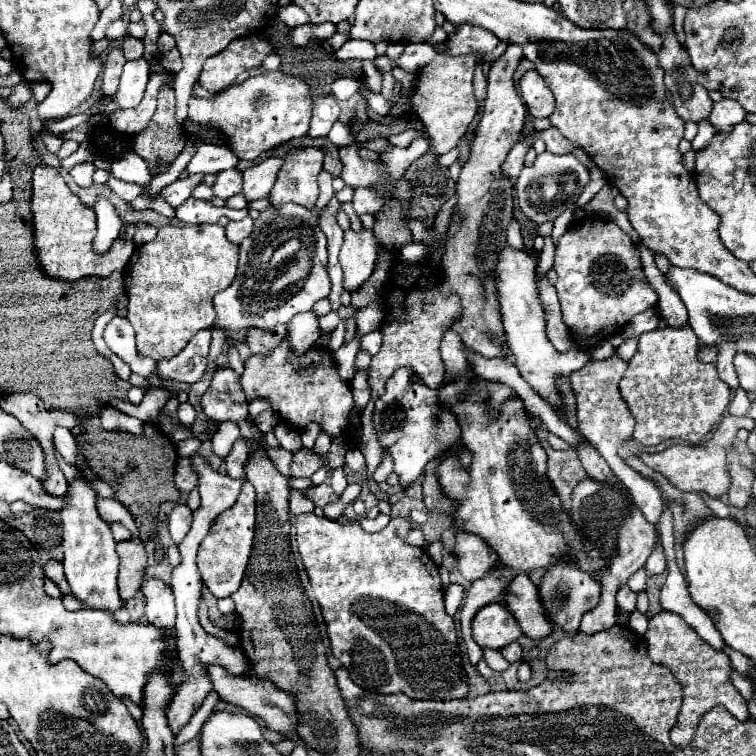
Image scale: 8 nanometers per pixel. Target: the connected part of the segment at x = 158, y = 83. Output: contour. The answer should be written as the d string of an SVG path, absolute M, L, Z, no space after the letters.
M154 73L150 75L150 81L148 81L148 89L144 93L144 99L142 103L136 107L136 109L124 109L124 111L116 111L112 117L110 117L110 125L120 133L120 135L136 135L140 133L148 123L150 123L150 117L154 115L154 109L156 109L156 95L160 91L160 87L164 87L164 77Z

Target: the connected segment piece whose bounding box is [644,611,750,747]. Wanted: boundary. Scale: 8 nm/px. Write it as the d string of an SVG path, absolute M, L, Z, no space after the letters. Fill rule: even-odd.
M662 611L656 617L648 621L648 631L644 635L648 643L648 655L652 657L654 663L664 663L672 671L674 677L678 677L682 689L684 689L684 701L682 701L682 711L678 717L678 725L672 727L670 739L674 745L684 747L692 741L692 735L696 731L696 725L700 717L712 709L714 705L724 705L736 719L744 721L750 717L748 705L744 697L734 689L730 681L730 659L722 651L714 651L706 641L698 637L698 633L676 613Z

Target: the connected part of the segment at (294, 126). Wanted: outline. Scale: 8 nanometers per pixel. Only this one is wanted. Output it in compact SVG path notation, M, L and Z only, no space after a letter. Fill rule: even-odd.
M270 71L266 75L250 77L242 85L230 85L228 89L216 93L212 99L192 97L188 117L196 123L210 123L220 127L228 135L232 151L244 161L254 161L278 143L304 137L310 111L312 95L308 85L302 85L300 79L280 71Z

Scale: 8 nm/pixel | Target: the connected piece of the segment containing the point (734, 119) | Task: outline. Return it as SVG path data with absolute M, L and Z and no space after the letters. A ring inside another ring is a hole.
M722 99L722 101L714 103L710 123L714 125L716 133L728 133L728 131L732 131L734 125L744 121L744 115L746 115L746 111L736 101Z

